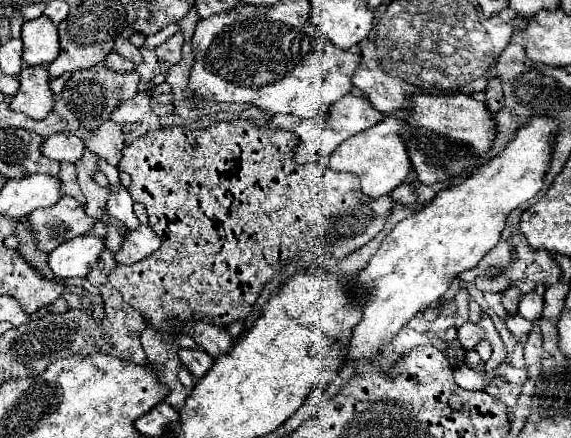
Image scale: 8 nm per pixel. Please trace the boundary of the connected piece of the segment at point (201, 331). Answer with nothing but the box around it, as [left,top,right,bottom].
[192,323,234,359]

